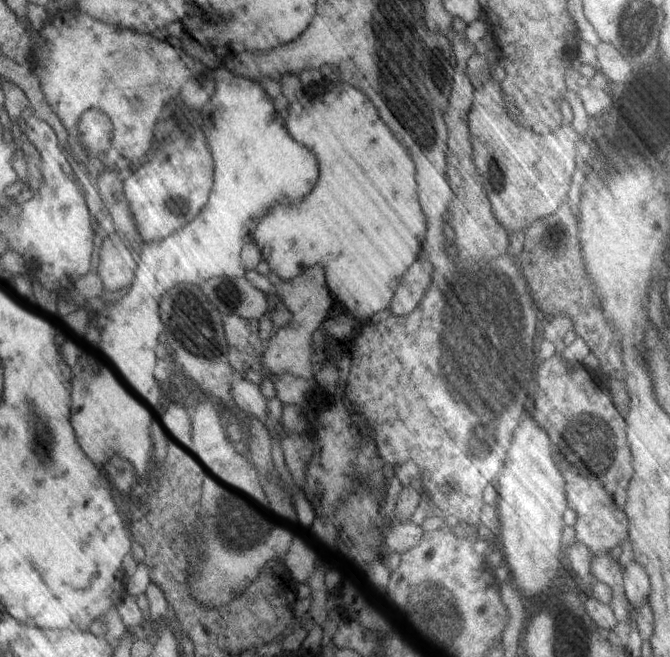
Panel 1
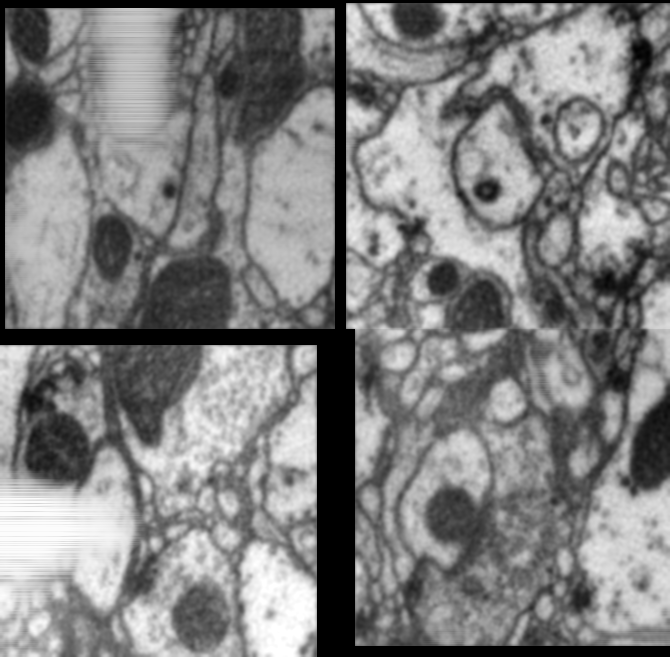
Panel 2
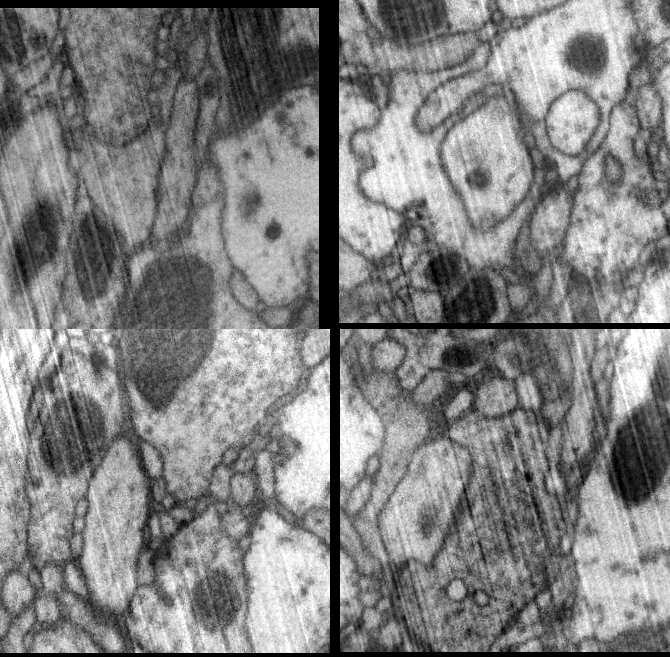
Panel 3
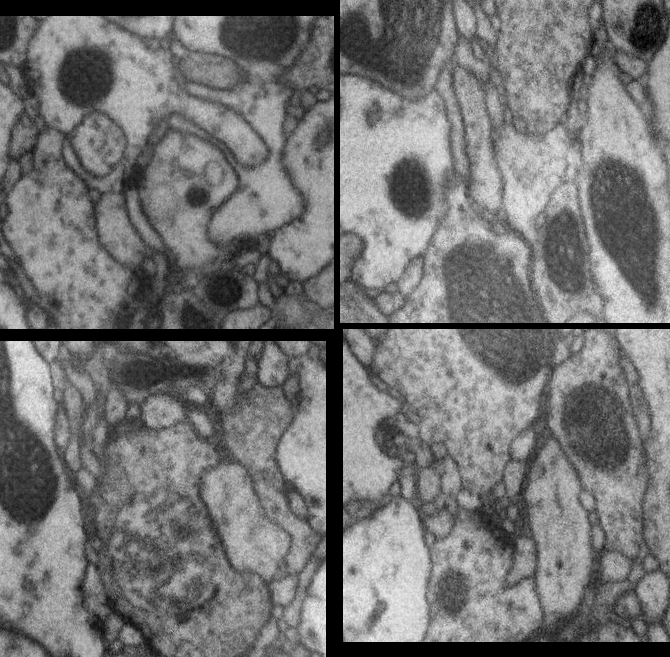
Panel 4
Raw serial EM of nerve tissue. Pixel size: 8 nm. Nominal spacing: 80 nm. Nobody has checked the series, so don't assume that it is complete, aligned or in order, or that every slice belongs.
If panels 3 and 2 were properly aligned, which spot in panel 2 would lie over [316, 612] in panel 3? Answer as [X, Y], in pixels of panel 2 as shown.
[303, 632]

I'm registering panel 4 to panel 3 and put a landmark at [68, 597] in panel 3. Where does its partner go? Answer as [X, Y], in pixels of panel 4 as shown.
[602, 586]

